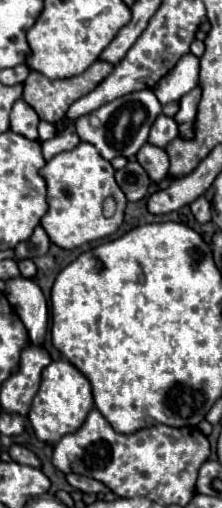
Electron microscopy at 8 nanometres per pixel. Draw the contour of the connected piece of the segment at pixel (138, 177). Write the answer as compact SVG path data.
M129 161L123 169L119 169L115 173L115 179L129 201L143 199L149 191L149 183L151 183L145 169L137 161Z

